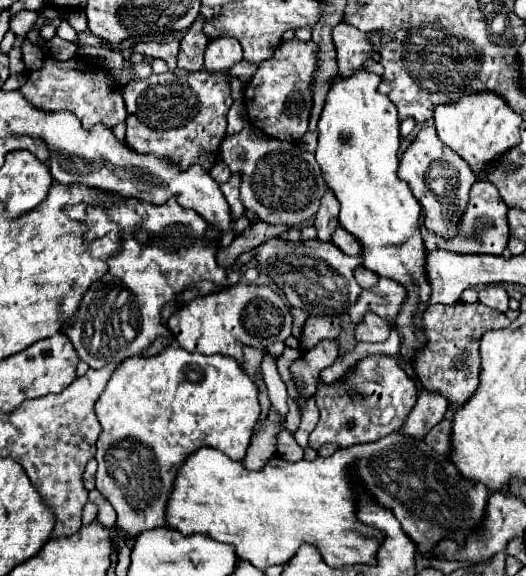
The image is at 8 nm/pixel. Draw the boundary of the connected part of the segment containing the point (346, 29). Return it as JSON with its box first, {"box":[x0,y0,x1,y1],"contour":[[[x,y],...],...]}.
{"box":[331,22,381,78],"contour":[[[339,22],[331,30],[331,38],[333,38],[335,50],[337,50],[337,64],[339,64],[339,76],[341,78],[353,76],[353,72],[357,68],[361,68],[367,58],[377,54],[379,40],[381,40],[379,34],[369,38],[367,34],[359,32],[357,28],[353,28],[345,22]]]}

